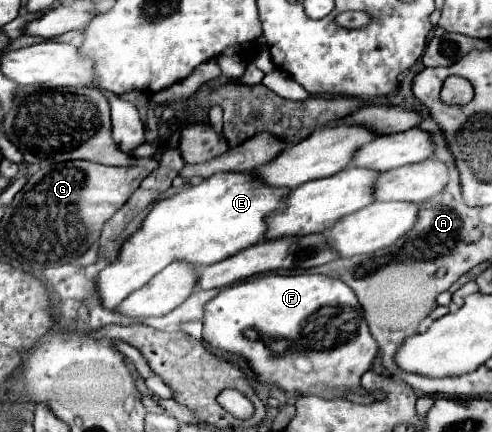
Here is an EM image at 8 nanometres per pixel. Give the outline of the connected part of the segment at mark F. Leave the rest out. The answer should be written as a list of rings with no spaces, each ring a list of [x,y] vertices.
[[[269,273],[229,285],[221,289],[219,295],[207,301],[207,305],[203,307],[203,341],[225,355],[243,357],[251,367],[253,379],[257,383],[271,385],[287,393],[315,395],[323,399],[345,399],[357,405],[369,405],[377,401],[373,395],[367,393],[363,395],[359,389],[361,389],[361,375],[375,365],[379,347],[371,337],[371,331],[367,329],[363,309],[353,289],[339,279],[309,273],[303,275]]]

